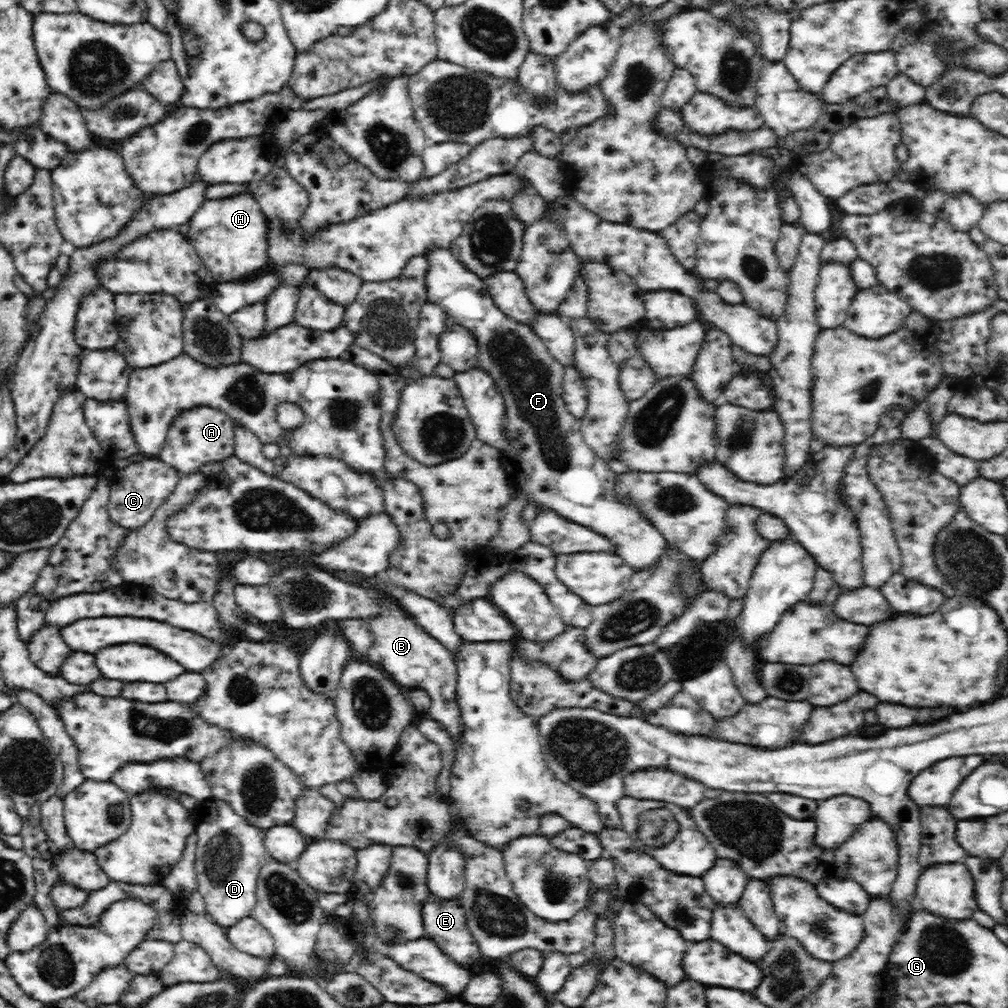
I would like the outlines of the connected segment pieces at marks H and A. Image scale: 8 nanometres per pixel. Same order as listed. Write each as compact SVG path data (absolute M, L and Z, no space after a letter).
M251 191L238 192L228 198L206 199L190 217L186 237L210 270L214 284L250 280L256 278L262 266L268 266L269 256L266 249L269 242L264 215Z
M196 406L178 412L170 424L166 442L158 458L175 468L180 475L198 473L208 462L218 462L234 455L234 420L225 412L208 406Z

